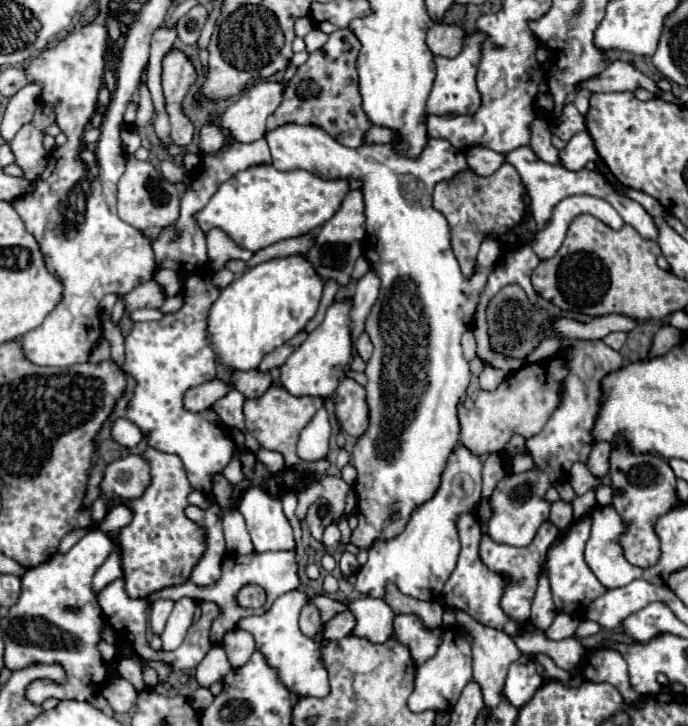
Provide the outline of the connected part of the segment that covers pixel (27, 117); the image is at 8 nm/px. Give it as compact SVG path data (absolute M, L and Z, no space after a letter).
M33 81L33 85L25 85L25 89L17 91L3 113L1 121L1 137L5 141L11 141L15 133L23 127L23 123L29 123L37 105L41 103L41 85Z

